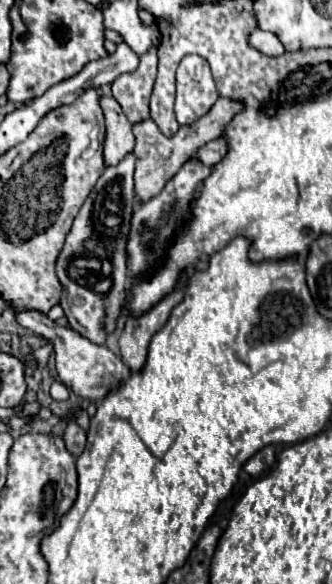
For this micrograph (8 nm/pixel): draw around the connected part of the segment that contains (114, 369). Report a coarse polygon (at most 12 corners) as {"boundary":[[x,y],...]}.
{"boundary":[[36,311],[20,325],[54,343],[64,385],[90,401],[130,375],[122,359]]}

